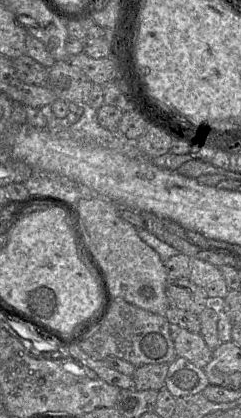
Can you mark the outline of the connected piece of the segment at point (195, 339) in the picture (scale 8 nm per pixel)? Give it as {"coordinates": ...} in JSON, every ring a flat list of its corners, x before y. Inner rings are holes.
{"coordinates":[[176,324,170,325,171,338,177,357,185,358,204,368,212,358,212,351,200,333,193,333]]}

